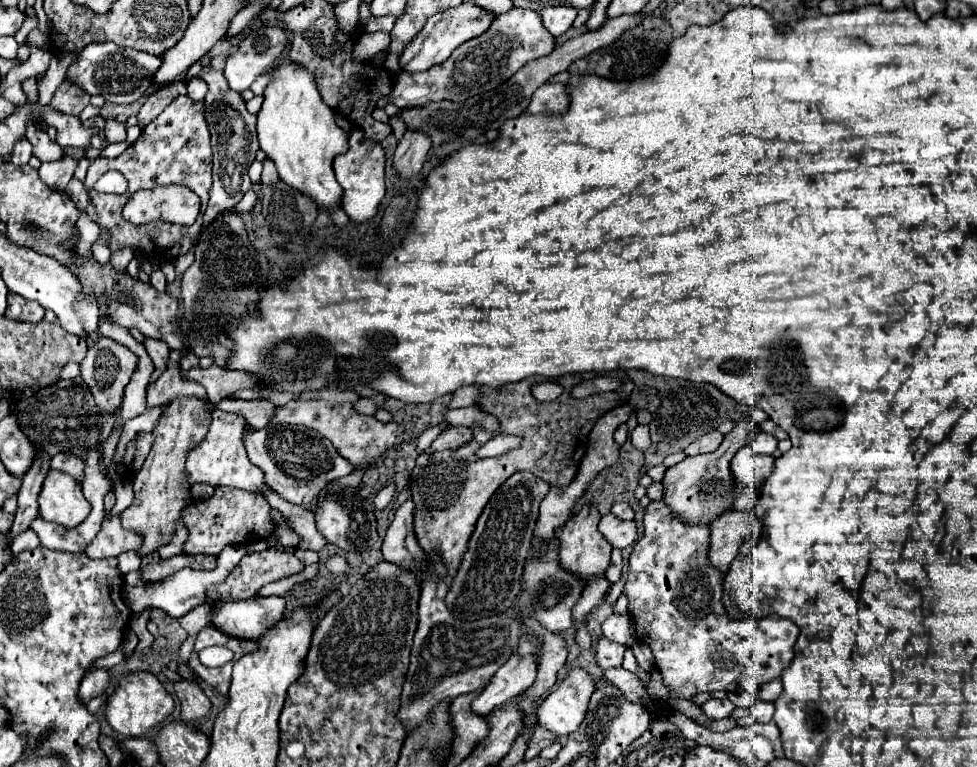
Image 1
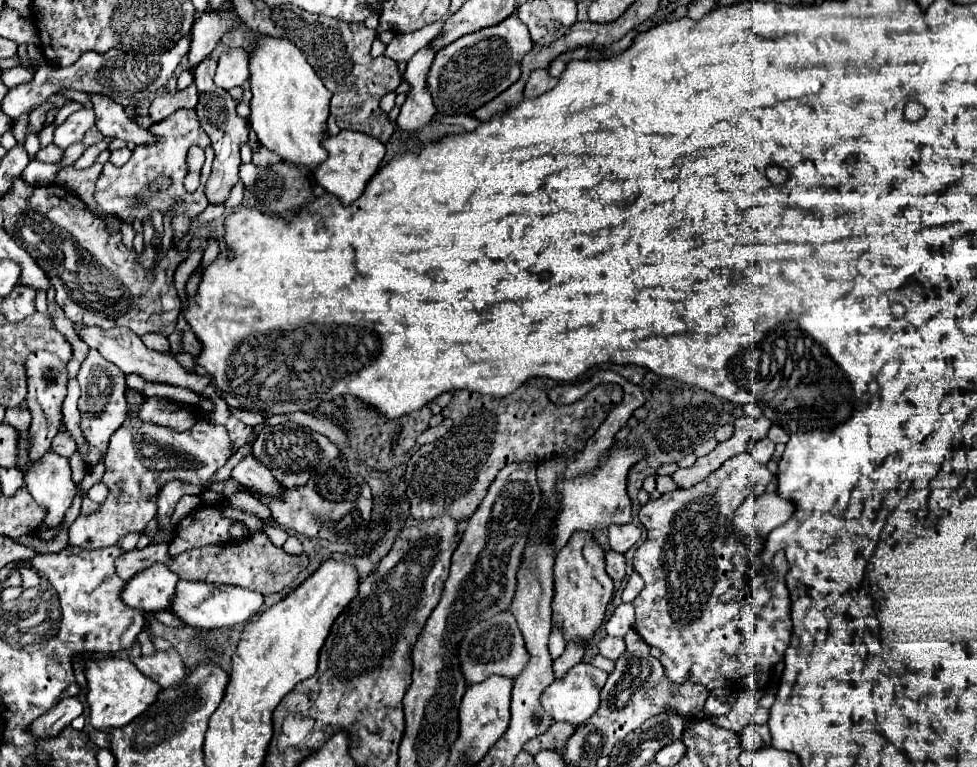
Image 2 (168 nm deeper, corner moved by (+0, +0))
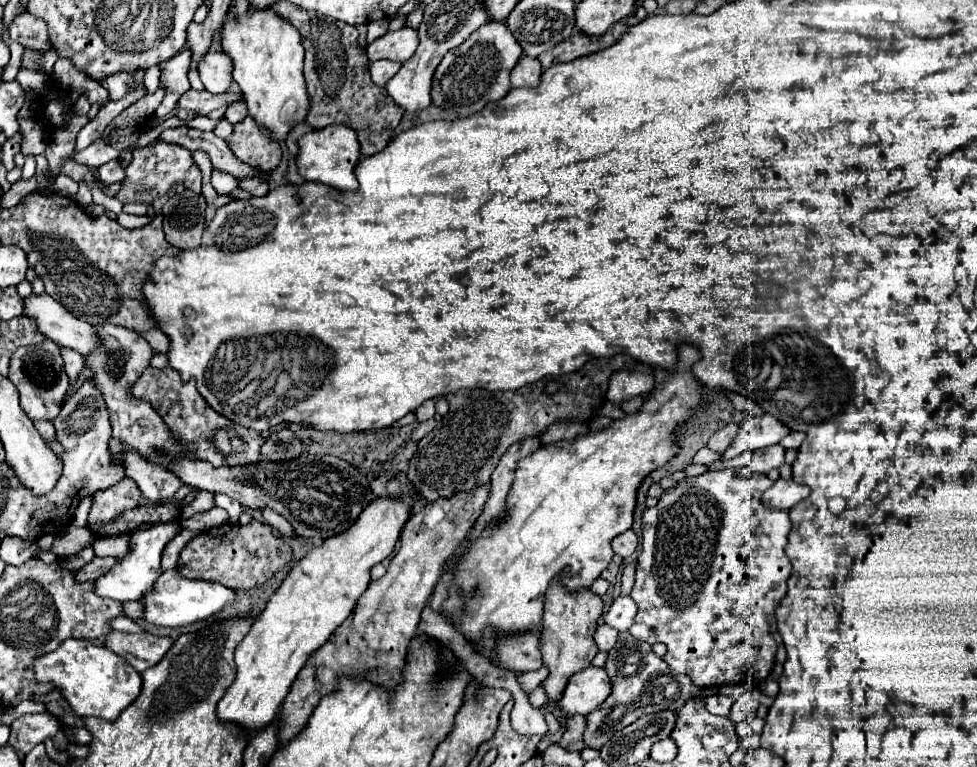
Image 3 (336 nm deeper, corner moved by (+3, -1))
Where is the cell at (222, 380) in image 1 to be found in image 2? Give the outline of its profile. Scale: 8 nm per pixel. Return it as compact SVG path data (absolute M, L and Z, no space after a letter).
M85 326L77 330L81 340L89 346L89 348L97 348L103 358L107 358L109 362L117 364L125 374L139 374L143 380L147 382L159 382L159 384L173 384L173 386L183 386L195 392L201 392L205 386L209 386L213 382L213 378L209 378L209 374L197 374L197 372L187 372L175 358L173 352L157 352L157 350L149 350L141 338L137 334L133 334L129 328L125 326L113 326L109 330L101 330L97 326Z

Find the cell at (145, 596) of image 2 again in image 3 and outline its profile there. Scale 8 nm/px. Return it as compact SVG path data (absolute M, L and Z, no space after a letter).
M160 523L152 529L138 529L134 535L130 535L130 549L124 557L116 557L116 563L112 571L106 571L106 575L100 575L94 581L94 591L100 597L110 597L114 601L138 601L142 595L150 591L156 577L162 573L160 569L160 557L166 543L178 533L178 523Z

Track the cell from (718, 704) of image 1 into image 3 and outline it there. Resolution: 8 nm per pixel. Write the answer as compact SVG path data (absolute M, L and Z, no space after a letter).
M712 695L712 697L706 697L706 709L714 715L724 715L728 717L730 715L730 705L732 705L732 699L726 697L726 695Z

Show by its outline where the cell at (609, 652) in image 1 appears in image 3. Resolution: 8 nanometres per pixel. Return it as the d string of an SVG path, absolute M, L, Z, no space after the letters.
M600 623L596 629L596 645L600 651L610 651L616 645L618 639L618 631L608 627L606 623Z

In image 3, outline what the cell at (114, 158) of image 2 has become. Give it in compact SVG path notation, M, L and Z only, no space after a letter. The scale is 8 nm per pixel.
M110 161L110 163L104 163L102 167L96 169L98 173L98 179L104 183L104 185L112 185L112 183L124 183L126 179L126 171L122 169L122 165L118 161Z

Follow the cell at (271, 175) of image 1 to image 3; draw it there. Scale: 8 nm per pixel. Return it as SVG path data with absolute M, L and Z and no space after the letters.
M250 117L234 125L234 133L226 139L226 143L236 159L258 171L274 169L282 157L280 143L270 139L266 127L258 127L258 123Z

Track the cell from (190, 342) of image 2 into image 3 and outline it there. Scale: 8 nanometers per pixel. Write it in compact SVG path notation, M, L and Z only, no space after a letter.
M160 329L144 331L142 335L144 335L144 339L150 343L150 347L152 347L156 353L166 353L166 351L168 351L168 337L166 337Z

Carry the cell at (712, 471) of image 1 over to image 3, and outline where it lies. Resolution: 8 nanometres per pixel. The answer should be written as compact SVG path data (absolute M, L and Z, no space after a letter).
M768 413L762 417L746 417L740 425L740 431L738 431L734 443L722 453L722 459L734 459L744 451L758 451L768 445L776 445L788 433L790 433L790 429L784 427L782 421L774 419Z

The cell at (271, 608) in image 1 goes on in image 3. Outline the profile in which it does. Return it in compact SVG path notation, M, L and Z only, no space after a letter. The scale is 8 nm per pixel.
M170 569L170 571L164 571L156 579L154 587L146 593L146 597L140 599L140 603L144 605L142 617L148 623L164 625L164 627L180 627L180 625L188 625L188 623L206 619L206 617L218 613L224 605L234 603L234 591L224 587L224 585L220 585L220 583L186 579L178 571Z

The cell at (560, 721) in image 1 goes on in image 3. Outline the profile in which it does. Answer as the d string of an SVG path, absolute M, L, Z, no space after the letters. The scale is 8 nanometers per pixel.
M586 667L578 671L564 689L564 697L560 701L560 709L572 715L588 715L598 709L606 697L610 695L610 677L602 667Z

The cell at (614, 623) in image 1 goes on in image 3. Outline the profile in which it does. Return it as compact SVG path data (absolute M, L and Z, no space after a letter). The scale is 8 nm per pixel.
M620 595L620 597L614 599L612 607L604 615L604 623L618 629L618 631L628 631L630 625L634 623L636 611L638 611L638 607L632 601L632 597L630 595Z

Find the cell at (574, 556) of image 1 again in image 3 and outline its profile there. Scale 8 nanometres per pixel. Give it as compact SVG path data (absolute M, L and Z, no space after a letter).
M554 581L546 593L544 603L544 617L542 617L542 657L544 665L548 667L550 675L544 679L542 687L548 697L548 705L552 709L558 709L558 699L562 699L562 691L566 689L568 679L578 673L580 669L586 669L594 655L598 653L598 647L594 643L594 631L598 627L598 619L602 615L602 599L594 595L590 589L584 589L582 593L568 593L560 583Z

